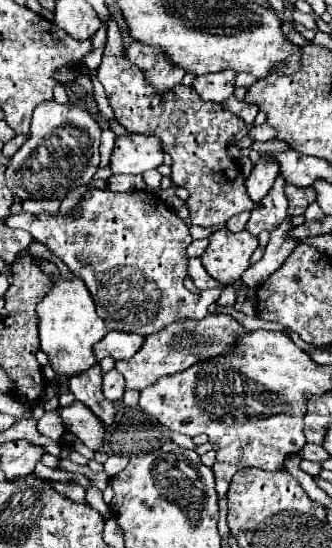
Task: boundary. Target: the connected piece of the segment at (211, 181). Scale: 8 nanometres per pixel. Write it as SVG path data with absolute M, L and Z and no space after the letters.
M114 19L106 21L106 33L108 33L108 41L106 41L102 65L100 65L96 77L106 89L106 95L108 95L110 107L114 111L114 117L130 133L136 131L136 133L146 133L146 135L160 137L162 145L164 145L164 151L168 151L172 161L174 161L172 163L172 181L190 191L190 199L186 201L186 205L190 209L192 223L200 225L200 227L212 227L216 223L228 221L228 217L232 217L236 213L252 211L256 207L256 203L252 199L248 199L242 173L238 171L238 163L232 161L230 155L228 155L228 139L234 137L238 131L242 131L246 127L244 121L240 121L240 117L236 117L234 113L228 113L218 103L202 101L200 95L192 87L176 85L176 87L172 87L164 93L160 93L158 89L152 89L152 85L148 85L144 81L144 73L140 69L136 69L136 65L132 65L130 59L126 59L120 27Z

